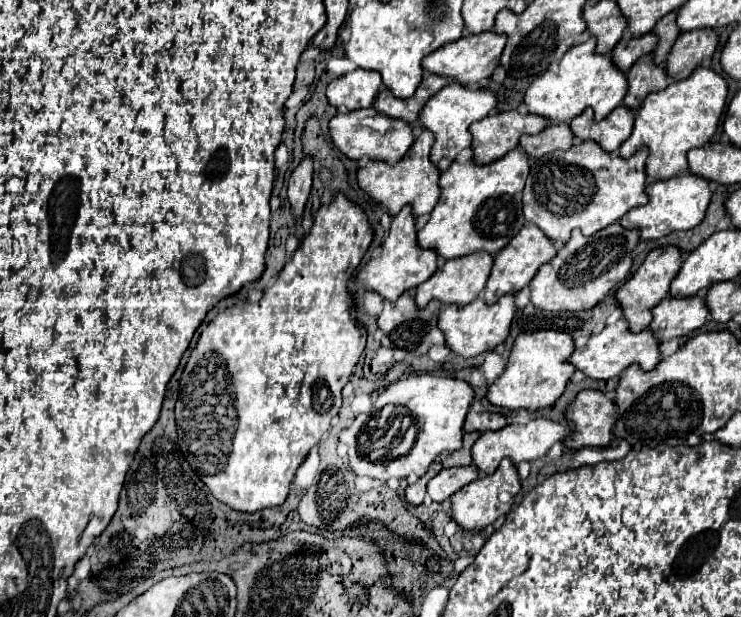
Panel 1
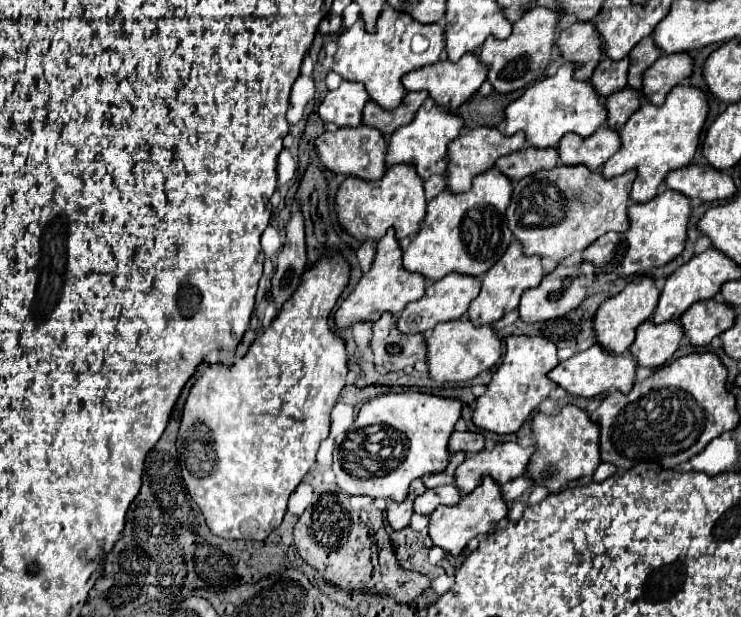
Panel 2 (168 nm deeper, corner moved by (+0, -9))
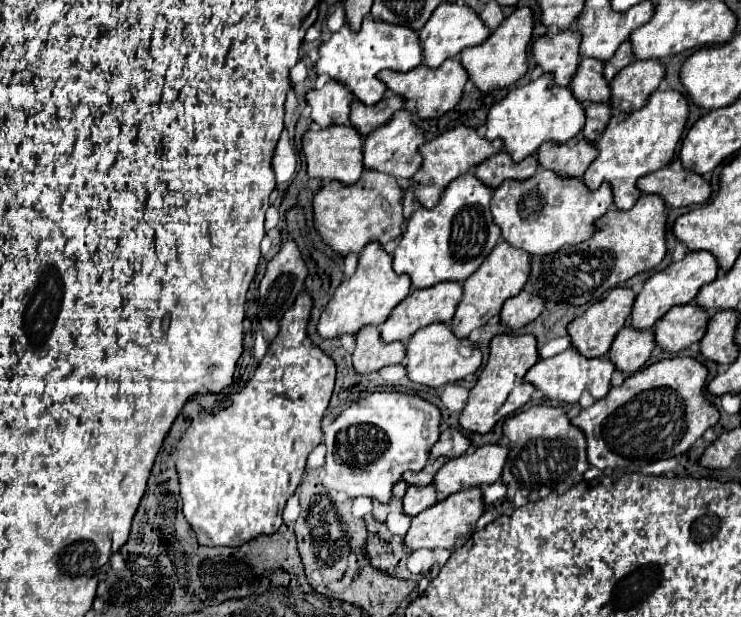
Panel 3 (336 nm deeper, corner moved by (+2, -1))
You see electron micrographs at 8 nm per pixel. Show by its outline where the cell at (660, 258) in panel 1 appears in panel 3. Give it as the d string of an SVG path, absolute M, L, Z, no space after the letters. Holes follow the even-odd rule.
M616 287L608 293L606 299L594 303L582 317L576 317L570 325L568 325L568 337L570 337L570 343L572 347L582 353L584 357L592 359L592 357L602 357L608 353L610 349L610 343L614 341L616 333L626 325L626 319L630 317L630 309L632 309L632 303L634 303L634 293L630 289L622 289L622 287Z

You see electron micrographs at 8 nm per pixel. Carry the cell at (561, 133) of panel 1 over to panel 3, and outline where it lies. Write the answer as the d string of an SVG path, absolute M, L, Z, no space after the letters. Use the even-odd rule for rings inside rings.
M500 151L498 155L486 159L486 161L480 163L478 167L474 167L474 175L476 175L476 179L480 179L486 187L496 189L496 187L502 185L502 181L506 181L506 179L524 181L524 179L532 177L538 169L540 169L540 165L536 163L536 157L534 157L534 155L530 155L528 159L524 159L524 161L520 161L520 163L514 163L506 151Z

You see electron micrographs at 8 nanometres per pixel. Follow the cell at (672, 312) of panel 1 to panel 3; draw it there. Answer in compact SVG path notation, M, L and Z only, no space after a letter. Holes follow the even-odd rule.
M624 327L616 337L614 337L614 345L610 345L608 351L608 359L614 363L616 371L622 373L636 373L646 359L650 357L654 345L654 337L652 337L652 329L634 329L634 327Z

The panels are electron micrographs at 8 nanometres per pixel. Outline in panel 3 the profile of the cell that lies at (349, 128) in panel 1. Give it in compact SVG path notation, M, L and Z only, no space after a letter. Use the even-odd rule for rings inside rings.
M332 125L320 131L306 131L302 137L302 151L306 155L306 173L312 179L340 181L342 185L352 185L360 179L362 167L362 137L350 125Z

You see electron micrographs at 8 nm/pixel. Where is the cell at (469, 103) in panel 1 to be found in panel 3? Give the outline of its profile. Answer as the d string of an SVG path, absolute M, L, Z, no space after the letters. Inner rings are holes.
M400 109L400 111L396 111L396 115L392 115L392 119L388 123L384 123L384 127L378 127L370 135L366 135L366 139L364 139L364 169L382 171L396 179L402 179L402 177L410 179L420 169L422 157L418 153L418 147L422 143L424 143L424 133L420 127L414 125L412 113Z

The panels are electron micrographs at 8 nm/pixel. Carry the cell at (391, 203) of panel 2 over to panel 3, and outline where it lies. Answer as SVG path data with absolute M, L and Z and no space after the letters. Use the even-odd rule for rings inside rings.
M364 171L354 185L330 181L312 199L314 227L324 245L342 257L348 253L360 253L370 241L386 245L402 235L402 199L404 191L398 181L380 171Z

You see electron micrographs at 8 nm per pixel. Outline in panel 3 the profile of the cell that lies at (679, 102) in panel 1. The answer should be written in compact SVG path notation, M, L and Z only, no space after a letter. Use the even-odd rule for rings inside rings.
M654 91L646 101L646 105L630 115L614 111L602 137L596 141L598 155L586 169L582 181L588 183L590 189L600 187L602 181L610 183L616 209L628 211L640 197L636 181L670 163L676 145L682 139L686 121L688 121L688 101L678 91Z

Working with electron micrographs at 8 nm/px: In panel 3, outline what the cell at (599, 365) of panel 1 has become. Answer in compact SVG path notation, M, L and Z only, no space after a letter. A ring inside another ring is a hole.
M566 349L550 359L540 359L524 377L524 383L534 385L542 391L546 401L562 401L562 403L578 403L580 395L588 391L596 401L602 399L610 389L610 375L614 373L614 365L606 357L586 359L576 349Z

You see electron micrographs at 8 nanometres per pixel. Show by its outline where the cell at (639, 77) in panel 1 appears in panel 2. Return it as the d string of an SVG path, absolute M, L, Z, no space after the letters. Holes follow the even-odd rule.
M624 87L622 91L616 91L606 99L608 109L608 125L616 131L620 131L626 123L626 119L642 105L642 91L636 91L632 87Z

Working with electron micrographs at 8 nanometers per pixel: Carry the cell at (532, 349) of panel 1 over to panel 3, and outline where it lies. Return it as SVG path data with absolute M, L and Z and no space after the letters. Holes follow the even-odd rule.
M498 335L490 341L490 357L482 369L476 385L470 391L468 403L460 413L460 425L466 431L488 433L500 419L518 411L534 393L534 387L522 383L526 371L538 361L538 349L534 335Z

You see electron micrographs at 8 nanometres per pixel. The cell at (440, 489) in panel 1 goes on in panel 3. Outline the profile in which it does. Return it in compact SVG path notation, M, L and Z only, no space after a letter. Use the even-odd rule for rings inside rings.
M432 485L426 487L408 487L406 495L402 497L402 505L404 505L404 513L414 517L420 511L432 507L436 503L436 489Z

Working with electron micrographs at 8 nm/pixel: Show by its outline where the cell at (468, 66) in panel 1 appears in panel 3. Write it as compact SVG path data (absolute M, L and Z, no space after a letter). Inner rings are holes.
M448 59L438 69L428 69L424 65L418 65L416 69L406 71L406 73L382 71L380 81L384 81L384 85L394 95L398 95L406 101L410 101L410 99L416 101L416 115L420 119L436 119L436 117L442 117L446 111L454 109L454 105L460 101L464 83L468 81L468 75L466 75L466 69L460 65L458 59Z

